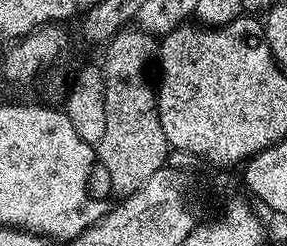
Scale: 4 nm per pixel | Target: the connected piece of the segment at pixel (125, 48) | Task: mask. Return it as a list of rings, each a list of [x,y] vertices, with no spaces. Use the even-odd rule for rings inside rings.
[[[126,29],[108,40],[105,49],[105,63],[100,69],[107,97],[107,129],[95,145],[95,155],[100,166],[105,166],[110,185],[124,197],[143,189],[148,179],[166,166],[171,148],[159,121],[154,84],[149,84],[149,62],[155,59],[154,36],[140,29]]]

